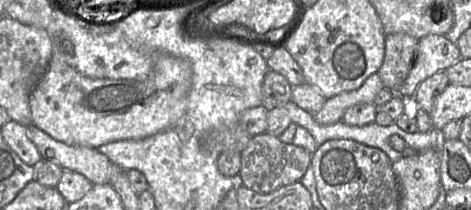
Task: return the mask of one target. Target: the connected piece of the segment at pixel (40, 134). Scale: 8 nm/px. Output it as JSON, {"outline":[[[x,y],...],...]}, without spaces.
{"outline":[[[32,123],[27,126],[27,134],[42,160],[52,161],[63,170],[80,173],[93,185],[109,184],[113,163],[97,148],[57,141]]]}

